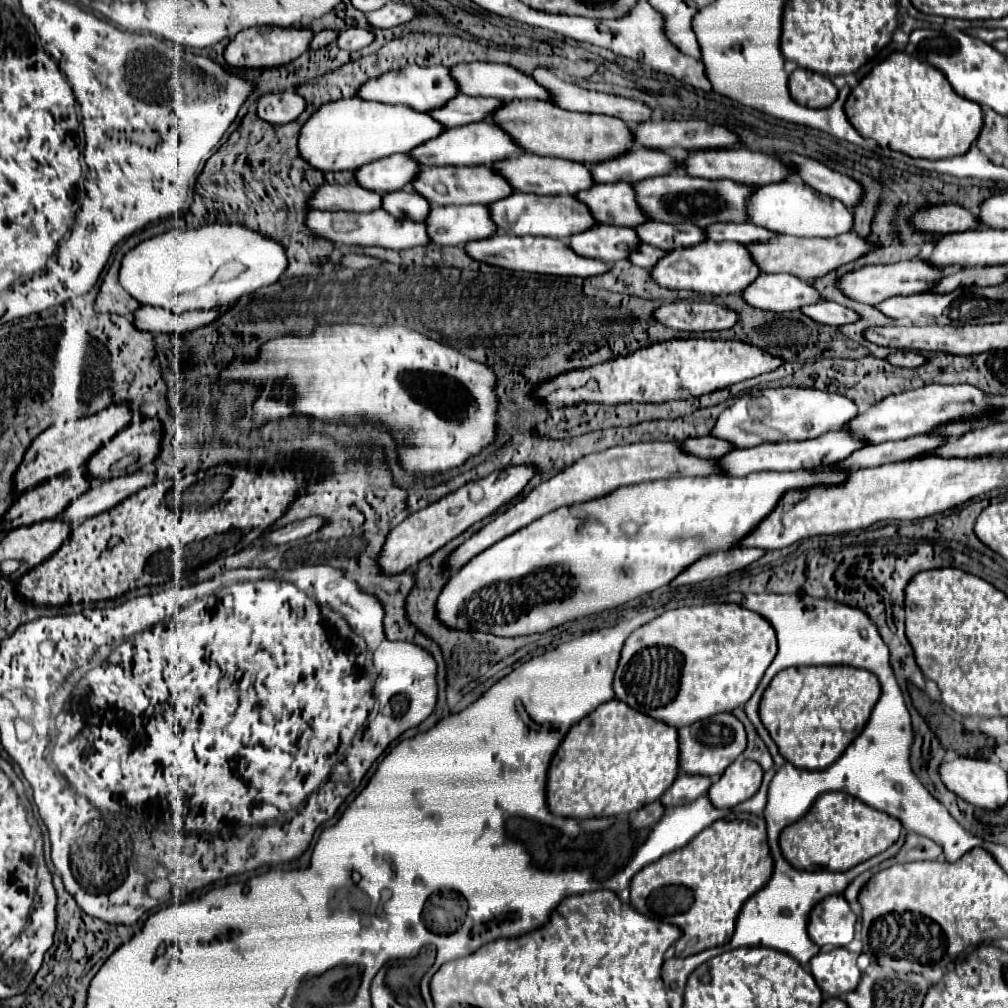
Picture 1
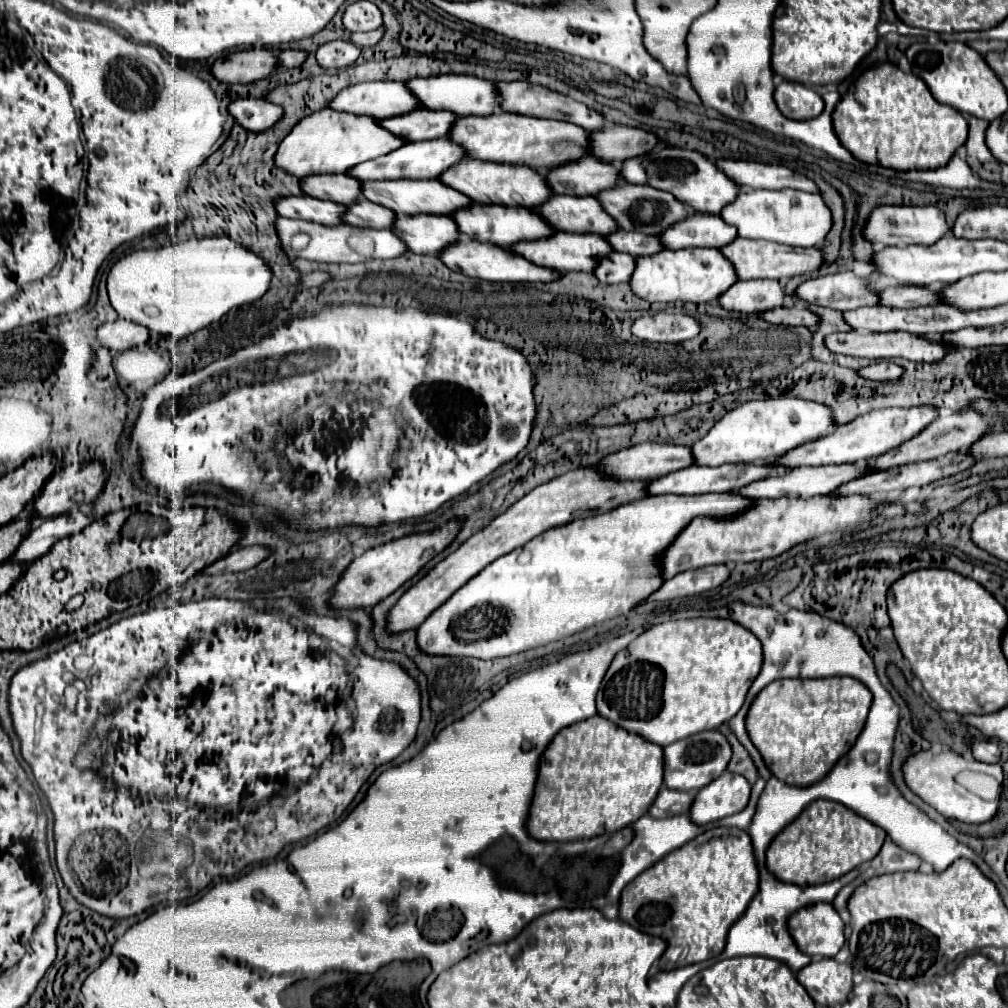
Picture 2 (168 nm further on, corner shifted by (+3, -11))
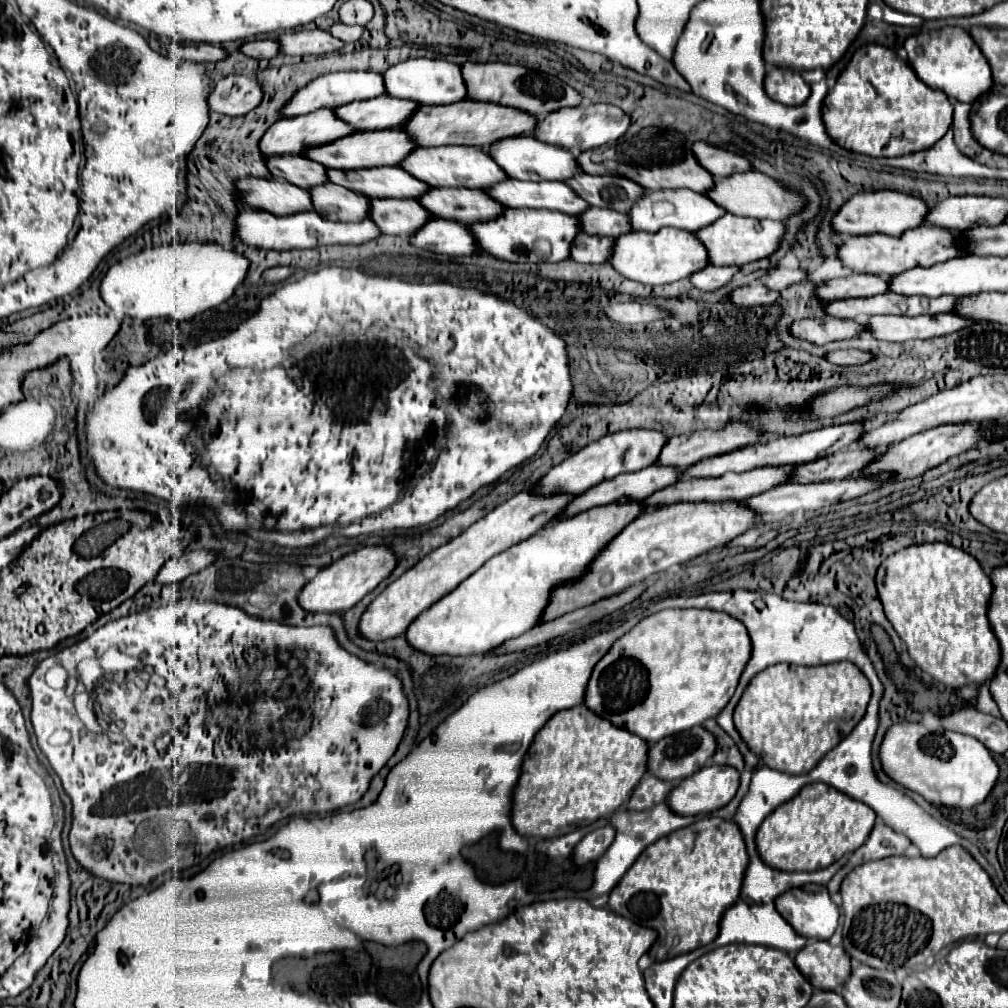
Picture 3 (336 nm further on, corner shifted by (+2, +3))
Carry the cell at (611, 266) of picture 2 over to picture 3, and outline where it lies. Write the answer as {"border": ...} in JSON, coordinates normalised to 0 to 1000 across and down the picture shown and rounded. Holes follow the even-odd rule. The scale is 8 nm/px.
{"border":[[[578,232],[570,238],[570,246],[566,246],[566,256],[578,262],[598,262],[608,254],[610,238],[598,234]]]}

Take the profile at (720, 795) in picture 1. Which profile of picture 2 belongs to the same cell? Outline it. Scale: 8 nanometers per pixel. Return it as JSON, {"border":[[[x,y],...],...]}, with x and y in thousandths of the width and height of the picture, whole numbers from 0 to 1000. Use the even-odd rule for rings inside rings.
{"border":[[[720,766],[690,788],[683,804],[685,813],[696,819],[714,813],[718,810],[726,810],[740,800],[742,790],[744,790],[744,778],[740,776],[740,772],[736,772],[734,768]]]}

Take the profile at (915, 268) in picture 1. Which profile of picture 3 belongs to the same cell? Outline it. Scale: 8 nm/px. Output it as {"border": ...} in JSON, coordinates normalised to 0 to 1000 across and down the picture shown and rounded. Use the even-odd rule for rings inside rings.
{"border":[[[773,264],[765,274],[761,274],[761,276],[755,276],[755,280],[761,284],[761,286],[765,286],[765,288],[779,288],[779,286],[783,286],[783,284],[787,284],[787,282],[793,282],[793,280],[797,280],[797,278],[801,278],[801,270],[799,268],[783,268],[783,266],[777,266],[777,264]]]}

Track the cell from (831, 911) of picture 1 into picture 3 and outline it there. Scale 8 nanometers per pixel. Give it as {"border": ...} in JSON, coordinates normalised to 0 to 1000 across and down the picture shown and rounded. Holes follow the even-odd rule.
{"border":[[[801,877],[795,881],[785,881],[783,885],[775,887],[769,893],[769,899],[773,907],[789,921],[791,927],[799,931],[809,931],[809,933],[822,933],[832,917],[832,901],[828,895],[822,891],[822,885],[818,879],[813,877]]]}

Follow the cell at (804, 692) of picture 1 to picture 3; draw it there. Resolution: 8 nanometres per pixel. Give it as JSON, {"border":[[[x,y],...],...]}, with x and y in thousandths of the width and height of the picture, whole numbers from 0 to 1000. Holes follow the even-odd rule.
{"border":[[[844,657],[820,661],[769,659],[753,667],[729,702],[729,722],[761,758],[781,768],[801,768],[856,712],[864,679]]]}

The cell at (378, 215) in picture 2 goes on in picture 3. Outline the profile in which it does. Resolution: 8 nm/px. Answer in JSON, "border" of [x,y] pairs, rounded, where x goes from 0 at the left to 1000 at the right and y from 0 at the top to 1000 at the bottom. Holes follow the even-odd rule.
{"border":[[[328,181],[311,187],[309,194],[313,208],[328,218],[340,218],[340,220],[362,218],[362,214],[368,208],[366,196],[362,192],[350,190],[346,187],[338,187]]]}

